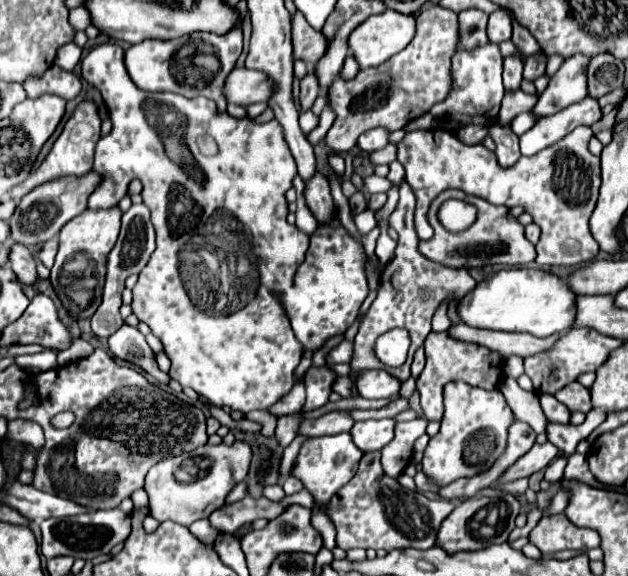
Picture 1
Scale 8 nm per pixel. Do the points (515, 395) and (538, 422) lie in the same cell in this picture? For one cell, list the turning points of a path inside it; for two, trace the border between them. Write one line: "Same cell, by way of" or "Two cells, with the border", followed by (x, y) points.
Same cell, by way of (525, 409)

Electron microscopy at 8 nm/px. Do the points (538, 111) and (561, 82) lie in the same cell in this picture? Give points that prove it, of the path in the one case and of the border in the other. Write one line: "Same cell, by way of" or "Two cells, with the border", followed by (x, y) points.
Same cell, by way of (543, 101)

